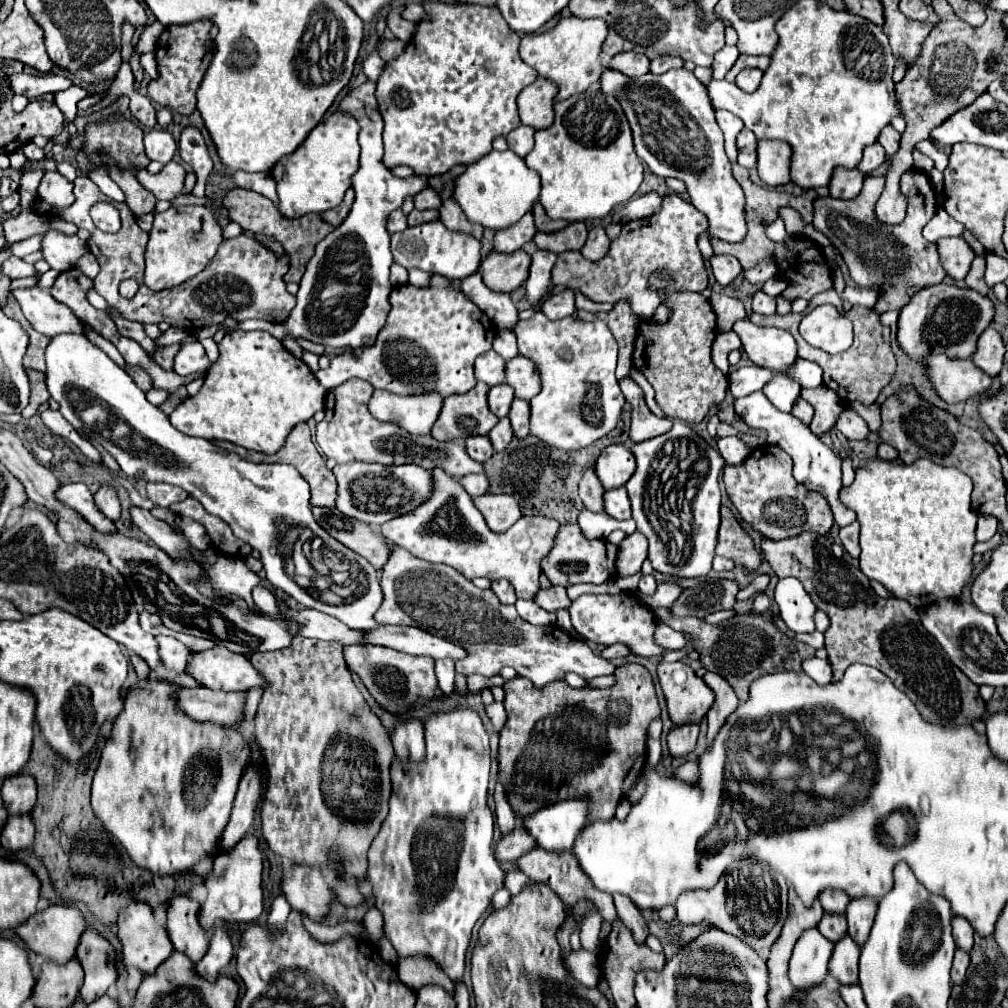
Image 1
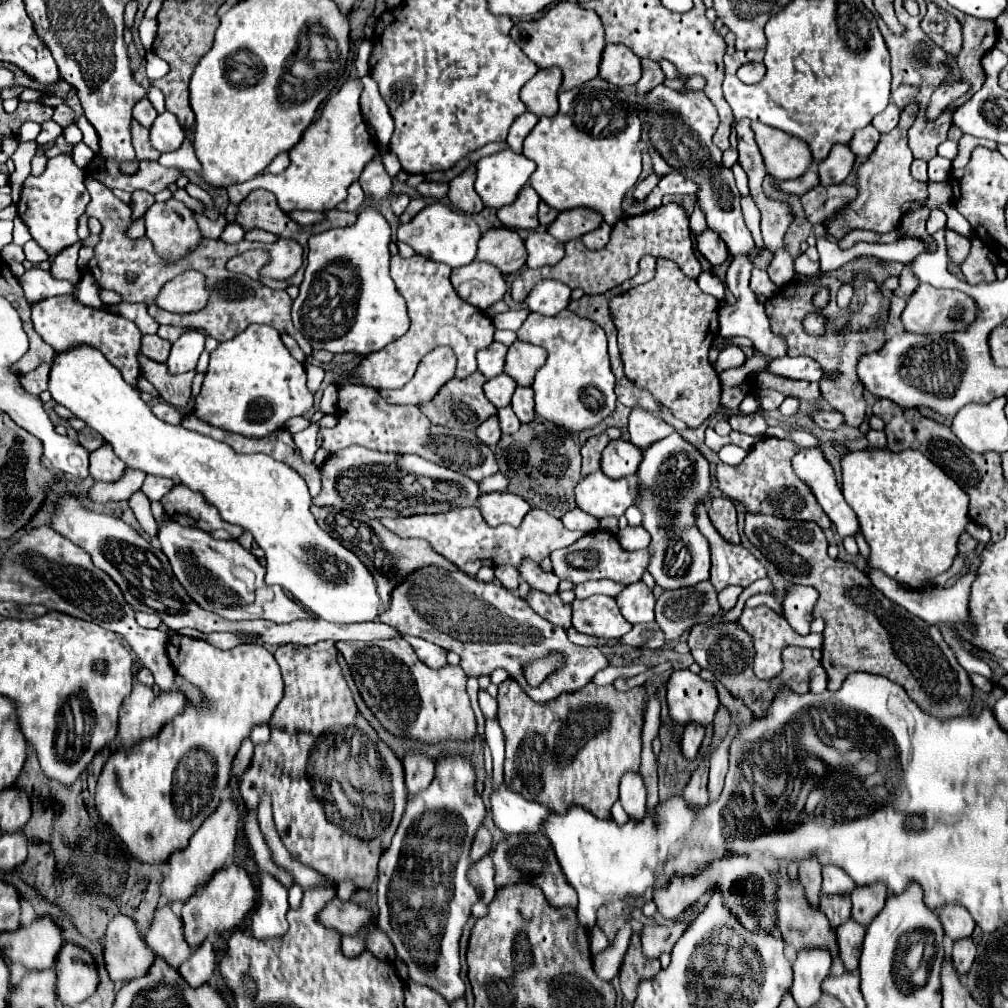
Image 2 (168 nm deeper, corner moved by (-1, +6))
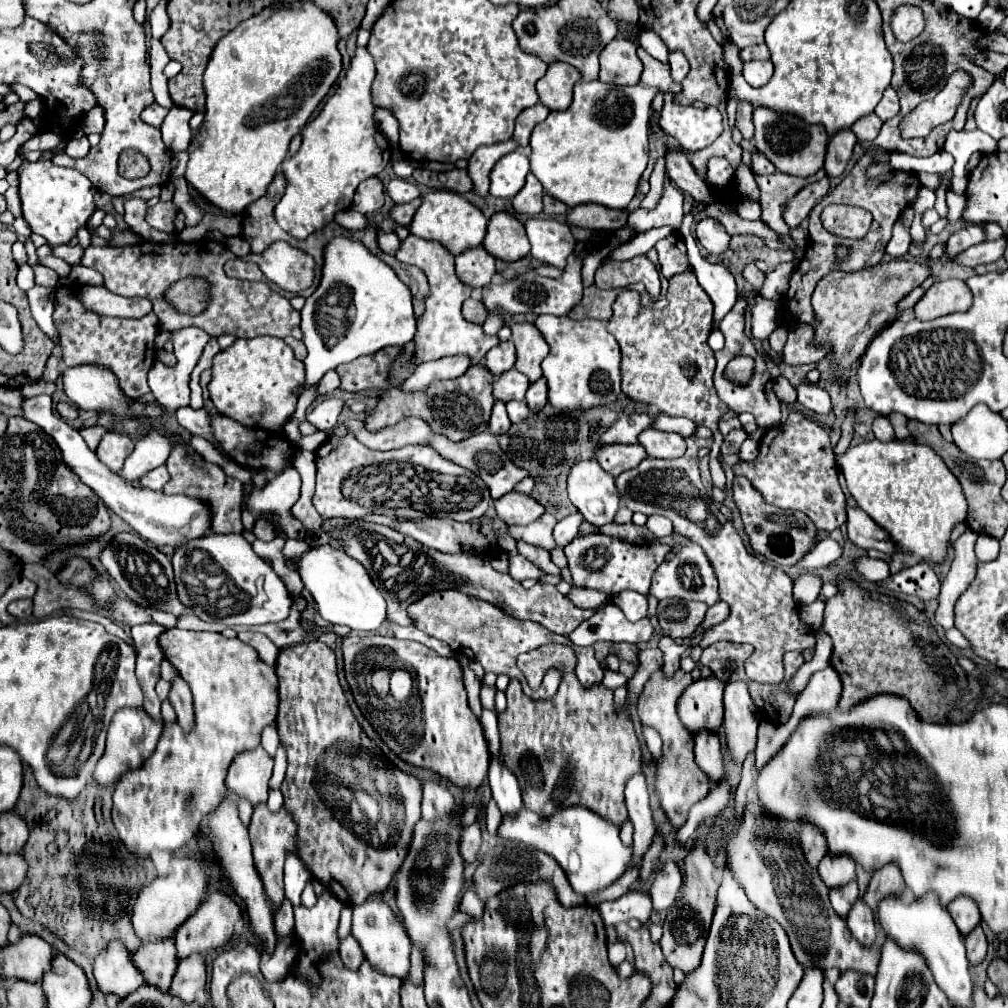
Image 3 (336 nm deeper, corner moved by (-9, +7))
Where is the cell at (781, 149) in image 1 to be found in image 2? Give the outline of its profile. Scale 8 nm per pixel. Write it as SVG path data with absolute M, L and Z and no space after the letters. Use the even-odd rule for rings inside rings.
M757 121L751 125L751 129L771 177L785 181L797 179L807 171L811 165L811 155L805 141Z

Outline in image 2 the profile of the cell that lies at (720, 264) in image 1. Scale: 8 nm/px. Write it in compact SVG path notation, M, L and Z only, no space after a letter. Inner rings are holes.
M711 229L697 235L697 247L711 265L723 265L729 259L729 249L725 241Z

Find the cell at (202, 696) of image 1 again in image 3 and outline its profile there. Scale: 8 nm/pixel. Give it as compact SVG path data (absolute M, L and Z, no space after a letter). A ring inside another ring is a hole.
M123 708L123 710L119 710L113 716L111 726L109 726L109 732L107 732L107 748L105 748L105 754L97 762L97 768L95 768L95 772L93 772L91 778L101 788L105 788L105 786L113 786L127 770L141 768L141 764L155 750L161 732L163 732L163 724L155 724L147 716L147 712L143 712L143 708Z

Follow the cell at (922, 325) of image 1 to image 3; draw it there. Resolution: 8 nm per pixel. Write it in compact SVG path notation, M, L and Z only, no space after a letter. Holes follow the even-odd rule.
M939 280L915 304L915 316L919 320L935 320L951 312L965 312L971 300L971 290L963 280Z

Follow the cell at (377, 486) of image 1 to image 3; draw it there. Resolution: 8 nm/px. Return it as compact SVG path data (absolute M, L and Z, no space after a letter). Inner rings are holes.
M351 432L341 438L329 436L315 452L315 494L313 506L323 518L369 514L423 518L479 518L489 504L487 484L471 470L443 460L431 446L411 444L399 450L379 452L363 446Z

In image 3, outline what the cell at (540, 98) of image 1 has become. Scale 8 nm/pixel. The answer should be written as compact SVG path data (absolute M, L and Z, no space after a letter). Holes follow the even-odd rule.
M555 62L537 82L539 102L549 110L567 110L573 96L573 84L581 80L581 72L565 62Z

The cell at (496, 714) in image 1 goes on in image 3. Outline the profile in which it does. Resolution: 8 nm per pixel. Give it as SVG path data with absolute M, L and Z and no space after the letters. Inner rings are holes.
M481 684L481 704L483 708L489 708L489 710L495 710L495 688L487 686L487 684Z

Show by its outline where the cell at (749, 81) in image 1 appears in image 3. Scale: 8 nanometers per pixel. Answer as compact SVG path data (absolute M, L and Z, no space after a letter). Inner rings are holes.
M771 60L745 62L745 66L743 66L743 78L753 88L765 86L771 80L771 76L773 76L773 64L771 64Z

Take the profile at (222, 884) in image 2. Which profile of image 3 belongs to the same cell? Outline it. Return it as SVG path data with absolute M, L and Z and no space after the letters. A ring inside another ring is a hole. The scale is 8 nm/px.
M209 892L205 902L197 908L193 916L189 916L177 930L175 930L175 948L177 948L177 958L187 958L189 954L207 954L209 950L221 948L233 934L233 926L241 916L241 908L237 906L235 898L231 894L223 892Z

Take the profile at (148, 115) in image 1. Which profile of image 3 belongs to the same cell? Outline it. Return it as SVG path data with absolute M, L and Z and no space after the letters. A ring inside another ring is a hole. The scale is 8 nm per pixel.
M151 104L149 108L143 110L143 122L151 124L151 126L155 126L155 128L161 126L161 122L163 122L165 116L167 116L167 108L163 108L163 106L159 106L159 104Z

